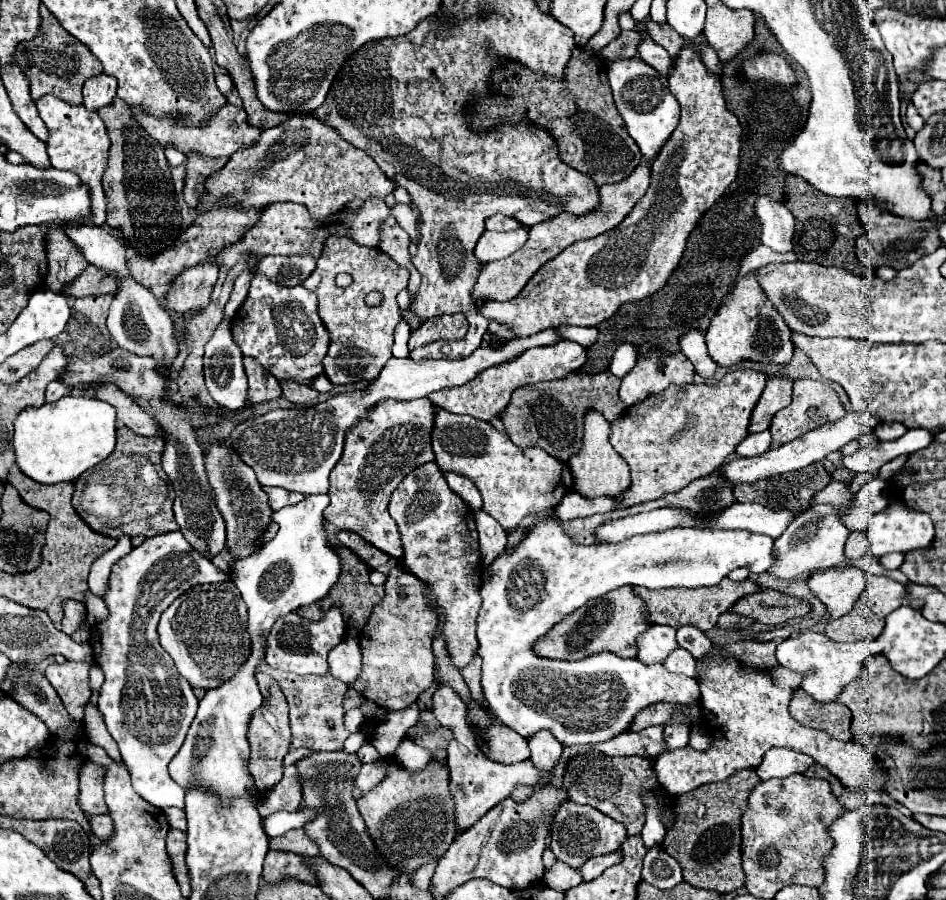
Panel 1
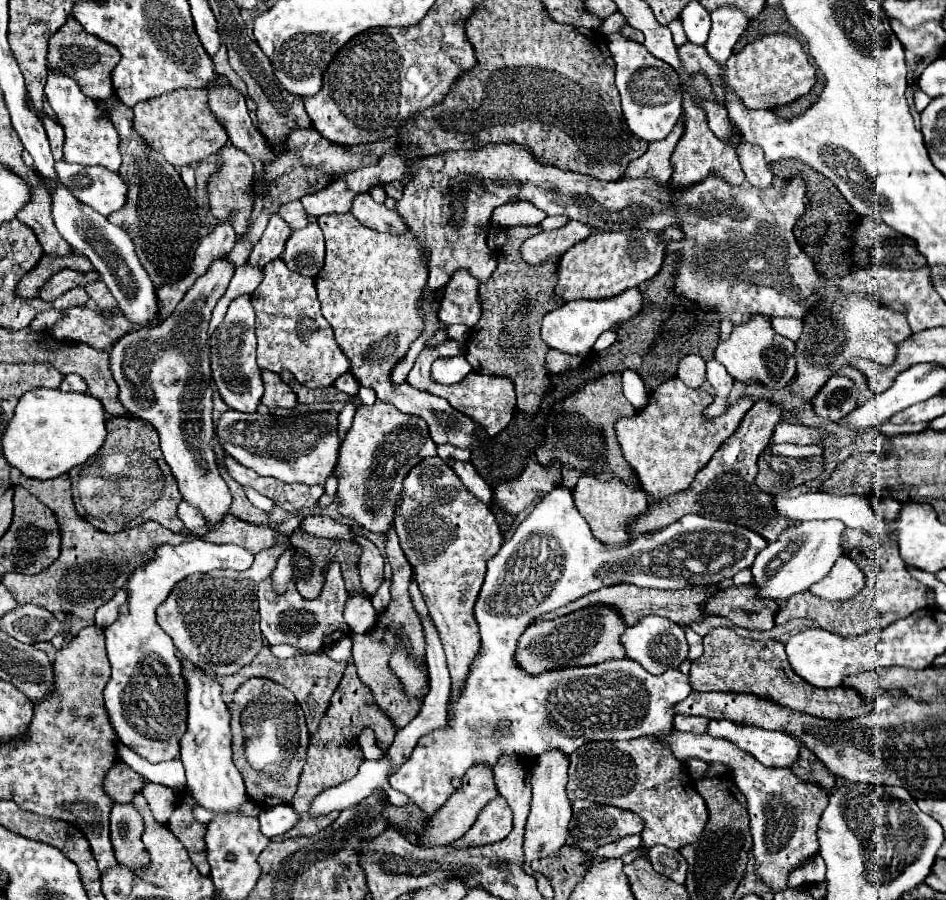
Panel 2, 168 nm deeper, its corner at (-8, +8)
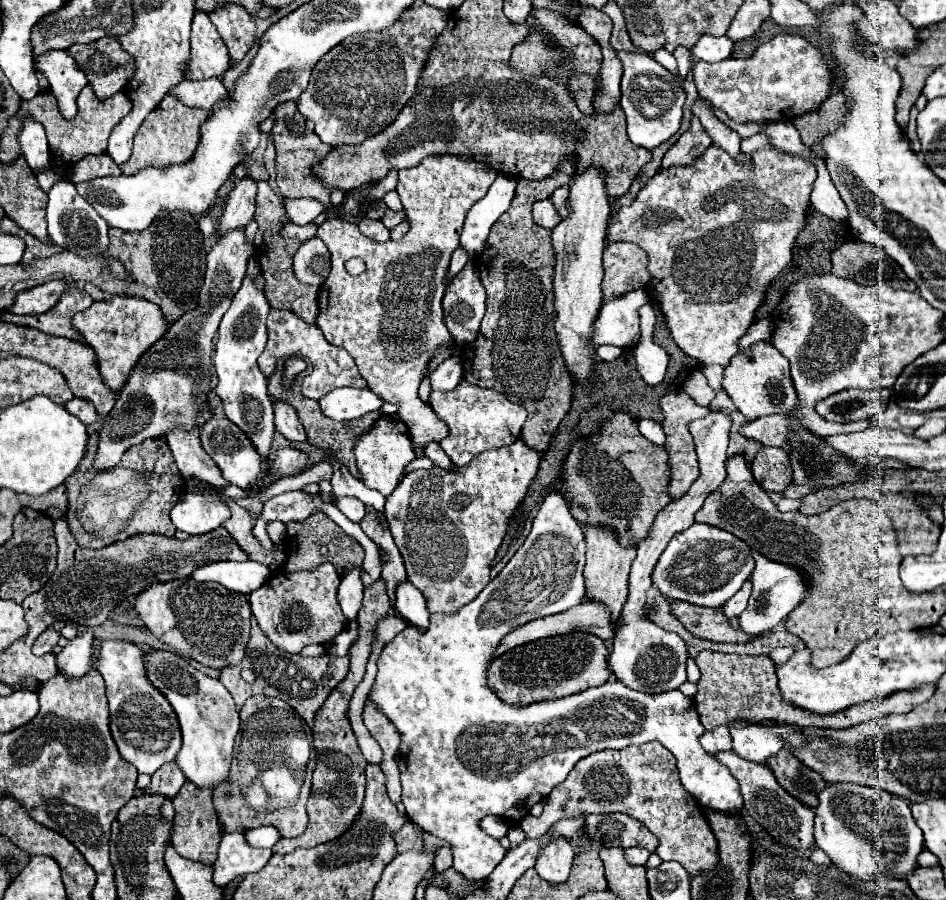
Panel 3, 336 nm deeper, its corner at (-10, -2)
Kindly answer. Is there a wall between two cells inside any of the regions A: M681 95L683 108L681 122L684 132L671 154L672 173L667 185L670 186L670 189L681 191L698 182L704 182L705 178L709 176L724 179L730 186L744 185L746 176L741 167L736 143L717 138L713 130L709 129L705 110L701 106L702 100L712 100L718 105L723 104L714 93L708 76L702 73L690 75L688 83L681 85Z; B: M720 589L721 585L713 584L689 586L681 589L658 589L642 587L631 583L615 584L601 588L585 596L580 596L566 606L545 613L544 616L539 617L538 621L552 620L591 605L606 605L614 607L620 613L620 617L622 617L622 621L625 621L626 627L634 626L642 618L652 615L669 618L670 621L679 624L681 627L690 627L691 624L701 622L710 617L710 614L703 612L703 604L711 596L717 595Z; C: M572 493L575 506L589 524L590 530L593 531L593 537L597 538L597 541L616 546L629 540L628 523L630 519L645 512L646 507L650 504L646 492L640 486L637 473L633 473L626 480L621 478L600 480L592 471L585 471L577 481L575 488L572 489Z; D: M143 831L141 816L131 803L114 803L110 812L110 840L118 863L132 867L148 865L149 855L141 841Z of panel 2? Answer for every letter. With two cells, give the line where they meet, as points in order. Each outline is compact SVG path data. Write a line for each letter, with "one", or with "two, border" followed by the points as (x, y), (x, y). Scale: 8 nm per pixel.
A: one
B: one
C: one
D: one

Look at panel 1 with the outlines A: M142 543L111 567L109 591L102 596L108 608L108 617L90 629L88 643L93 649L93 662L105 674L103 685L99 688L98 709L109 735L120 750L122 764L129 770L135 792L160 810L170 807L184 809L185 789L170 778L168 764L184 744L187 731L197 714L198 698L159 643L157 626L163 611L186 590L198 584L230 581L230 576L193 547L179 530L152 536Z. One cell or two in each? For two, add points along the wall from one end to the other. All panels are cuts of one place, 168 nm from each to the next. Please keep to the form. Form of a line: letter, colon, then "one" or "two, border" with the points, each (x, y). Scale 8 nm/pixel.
A: one

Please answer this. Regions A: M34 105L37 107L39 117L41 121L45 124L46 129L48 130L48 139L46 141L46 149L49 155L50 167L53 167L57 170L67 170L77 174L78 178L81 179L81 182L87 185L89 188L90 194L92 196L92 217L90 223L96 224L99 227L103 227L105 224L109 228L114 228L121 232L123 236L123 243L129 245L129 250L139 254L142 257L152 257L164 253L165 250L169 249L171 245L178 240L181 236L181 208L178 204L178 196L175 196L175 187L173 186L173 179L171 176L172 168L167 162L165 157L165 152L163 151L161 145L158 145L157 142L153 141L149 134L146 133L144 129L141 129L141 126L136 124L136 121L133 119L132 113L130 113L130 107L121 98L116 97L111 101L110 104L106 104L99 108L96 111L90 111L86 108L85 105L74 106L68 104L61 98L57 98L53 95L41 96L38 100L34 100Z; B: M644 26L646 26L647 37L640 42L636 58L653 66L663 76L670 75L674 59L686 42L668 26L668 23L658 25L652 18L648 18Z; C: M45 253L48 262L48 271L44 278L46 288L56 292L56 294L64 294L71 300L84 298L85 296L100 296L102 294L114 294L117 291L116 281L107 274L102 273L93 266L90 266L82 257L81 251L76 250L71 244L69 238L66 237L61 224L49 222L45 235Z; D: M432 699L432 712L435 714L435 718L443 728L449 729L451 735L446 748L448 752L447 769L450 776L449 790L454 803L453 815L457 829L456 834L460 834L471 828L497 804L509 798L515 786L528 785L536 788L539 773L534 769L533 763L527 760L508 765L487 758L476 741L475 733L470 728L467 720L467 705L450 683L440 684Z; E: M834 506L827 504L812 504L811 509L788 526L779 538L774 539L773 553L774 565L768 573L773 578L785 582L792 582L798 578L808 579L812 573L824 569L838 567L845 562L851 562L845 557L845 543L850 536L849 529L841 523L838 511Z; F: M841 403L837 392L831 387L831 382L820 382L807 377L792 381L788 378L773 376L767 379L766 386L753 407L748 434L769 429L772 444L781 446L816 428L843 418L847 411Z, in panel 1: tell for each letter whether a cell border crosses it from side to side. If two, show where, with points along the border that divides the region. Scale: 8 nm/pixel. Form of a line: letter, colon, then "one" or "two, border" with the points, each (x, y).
A: two, border (96, 110), (104, 123), (110, 142), (108, 159), (101, 179), (105, 196), (105, 223)
B: two, border (647, 36), (661, 45), (674, 58)
C: two, border (89, 266), (63, 287), (61, 290), (63, 293)
D: one
E: one
F: two, border (792, 381), (791, 400), (771, 419), (768, 428)

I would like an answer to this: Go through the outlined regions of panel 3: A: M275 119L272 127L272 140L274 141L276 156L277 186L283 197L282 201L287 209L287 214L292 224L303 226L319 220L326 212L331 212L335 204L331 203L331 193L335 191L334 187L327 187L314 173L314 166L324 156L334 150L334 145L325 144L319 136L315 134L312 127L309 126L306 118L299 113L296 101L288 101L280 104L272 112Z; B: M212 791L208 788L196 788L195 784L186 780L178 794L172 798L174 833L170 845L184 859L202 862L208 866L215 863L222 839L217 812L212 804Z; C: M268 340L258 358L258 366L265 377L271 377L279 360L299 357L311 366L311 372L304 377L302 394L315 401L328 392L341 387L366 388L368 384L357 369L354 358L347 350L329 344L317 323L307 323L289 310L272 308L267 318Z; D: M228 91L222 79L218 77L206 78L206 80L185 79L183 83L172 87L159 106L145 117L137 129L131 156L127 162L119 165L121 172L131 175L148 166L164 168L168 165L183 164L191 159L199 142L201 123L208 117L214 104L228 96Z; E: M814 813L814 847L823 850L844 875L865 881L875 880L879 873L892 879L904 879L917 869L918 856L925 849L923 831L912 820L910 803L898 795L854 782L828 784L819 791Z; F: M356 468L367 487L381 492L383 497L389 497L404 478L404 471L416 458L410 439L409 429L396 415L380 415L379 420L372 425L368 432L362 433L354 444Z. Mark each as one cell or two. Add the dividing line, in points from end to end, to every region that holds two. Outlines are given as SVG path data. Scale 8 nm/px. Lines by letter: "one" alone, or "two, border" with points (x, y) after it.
A: two, border (283, 199), (285, 197), (311, 197), (323, 206), (324, 212)
B: one
C: one
D: two, border (167, 95), (172, 95), (187, 105), (201, 107), (208, 112)
E: one
F: one

